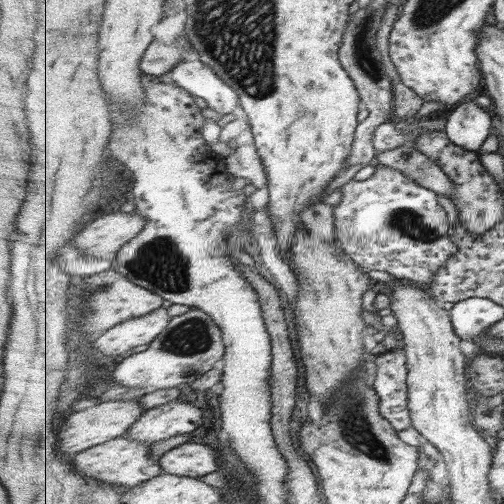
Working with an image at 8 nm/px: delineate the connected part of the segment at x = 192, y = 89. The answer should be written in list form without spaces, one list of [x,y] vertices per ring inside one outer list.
[[[198,58],[177,63],[169,72],[169,77],[191,94],[203,98],[209,107],[223,115],[231,114],[240,107],[237,91]]]

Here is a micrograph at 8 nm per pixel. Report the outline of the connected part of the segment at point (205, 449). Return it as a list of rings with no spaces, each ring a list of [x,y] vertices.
[[[190,441],[164,454],[159,463],[164,473],[191,478],[219,470],[217,452],[211,446]]]

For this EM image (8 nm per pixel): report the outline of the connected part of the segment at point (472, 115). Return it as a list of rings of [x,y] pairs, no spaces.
[[[470,100],[461,103],[447,118],[448,137],[467,150],[478,152],[491,134],[493,118],[487,109]]]

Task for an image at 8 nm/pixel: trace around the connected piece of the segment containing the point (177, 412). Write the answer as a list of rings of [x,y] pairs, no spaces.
[[[171,401],[145,410],[142,417],[131,425],[125,436],[145,442],[157,442],[189,434],[203,424],[204,413],[192,403]]]

